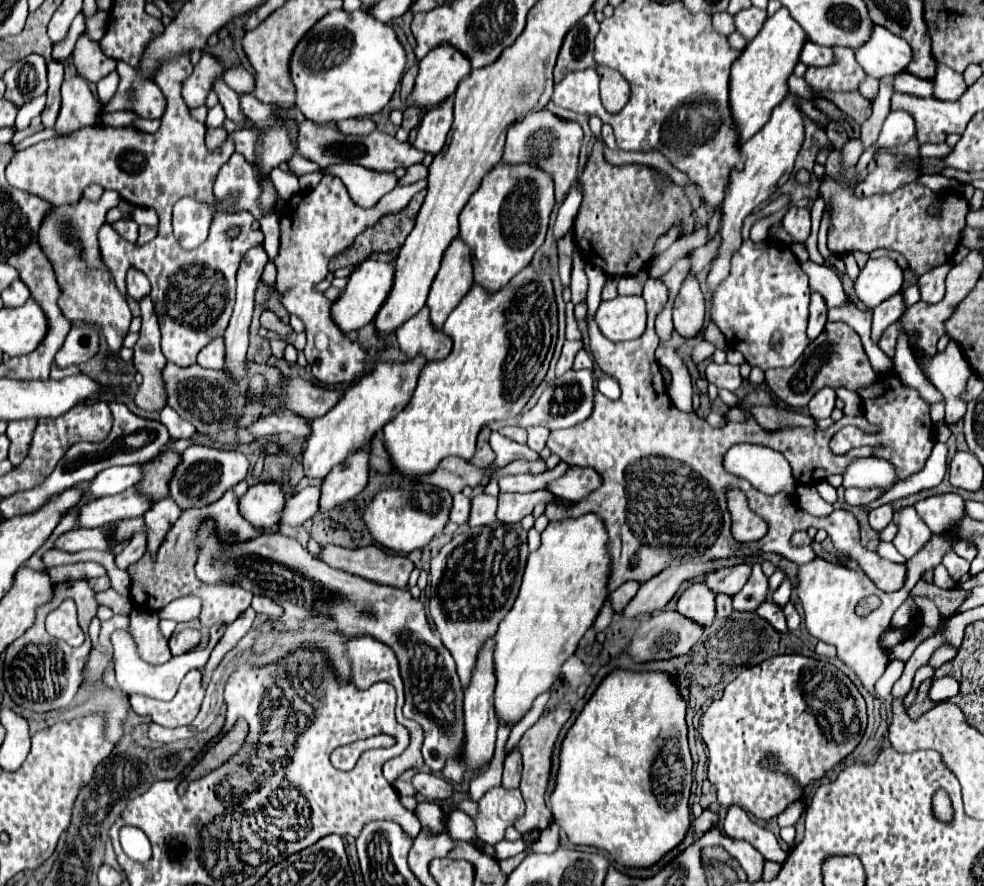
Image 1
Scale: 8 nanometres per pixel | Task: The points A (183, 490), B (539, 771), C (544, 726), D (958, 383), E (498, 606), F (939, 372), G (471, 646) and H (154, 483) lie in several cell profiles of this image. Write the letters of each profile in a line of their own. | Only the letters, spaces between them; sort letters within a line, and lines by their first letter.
A
B C
D F
E G
H

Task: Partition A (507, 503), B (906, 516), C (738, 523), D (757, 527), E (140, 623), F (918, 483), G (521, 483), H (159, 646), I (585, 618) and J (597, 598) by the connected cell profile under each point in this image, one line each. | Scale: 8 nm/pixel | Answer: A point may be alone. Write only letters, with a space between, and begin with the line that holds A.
A
B
C D
E H
F
G
I J

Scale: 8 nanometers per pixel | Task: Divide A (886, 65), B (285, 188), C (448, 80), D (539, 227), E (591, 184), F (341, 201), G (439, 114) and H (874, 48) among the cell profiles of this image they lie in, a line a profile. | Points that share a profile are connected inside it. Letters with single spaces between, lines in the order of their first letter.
A H
B
C
D
E
F
G

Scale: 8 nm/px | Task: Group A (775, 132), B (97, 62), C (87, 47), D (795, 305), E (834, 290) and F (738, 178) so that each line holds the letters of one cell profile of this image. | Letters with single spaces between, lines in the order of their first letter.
A F
B C
D
E

